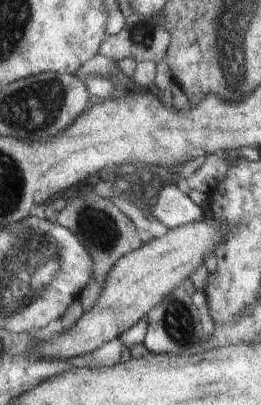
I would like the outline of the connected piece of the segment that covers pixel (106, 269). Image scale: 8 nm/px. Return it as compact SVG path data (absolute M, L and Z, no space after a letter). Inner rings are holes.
M85 185L85 187L82 187L82 190L85 190L82 197L67 199L66 207L60 211L54 221L54 223L72 231L76 239L90 253L91 263L94 262L93 279L78 295L84 312L88 312L97 304L114 264L125 254L138 249L143 244L136 224L108 198L99 196L91 188L91 186Z

